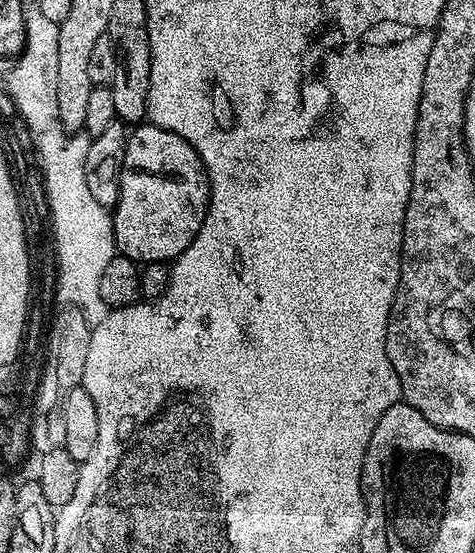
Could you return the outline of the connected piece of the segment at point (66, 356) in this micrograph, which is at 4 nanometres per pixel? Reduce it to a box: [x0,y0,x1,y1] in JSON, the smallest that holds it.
[29,306,93,454]

